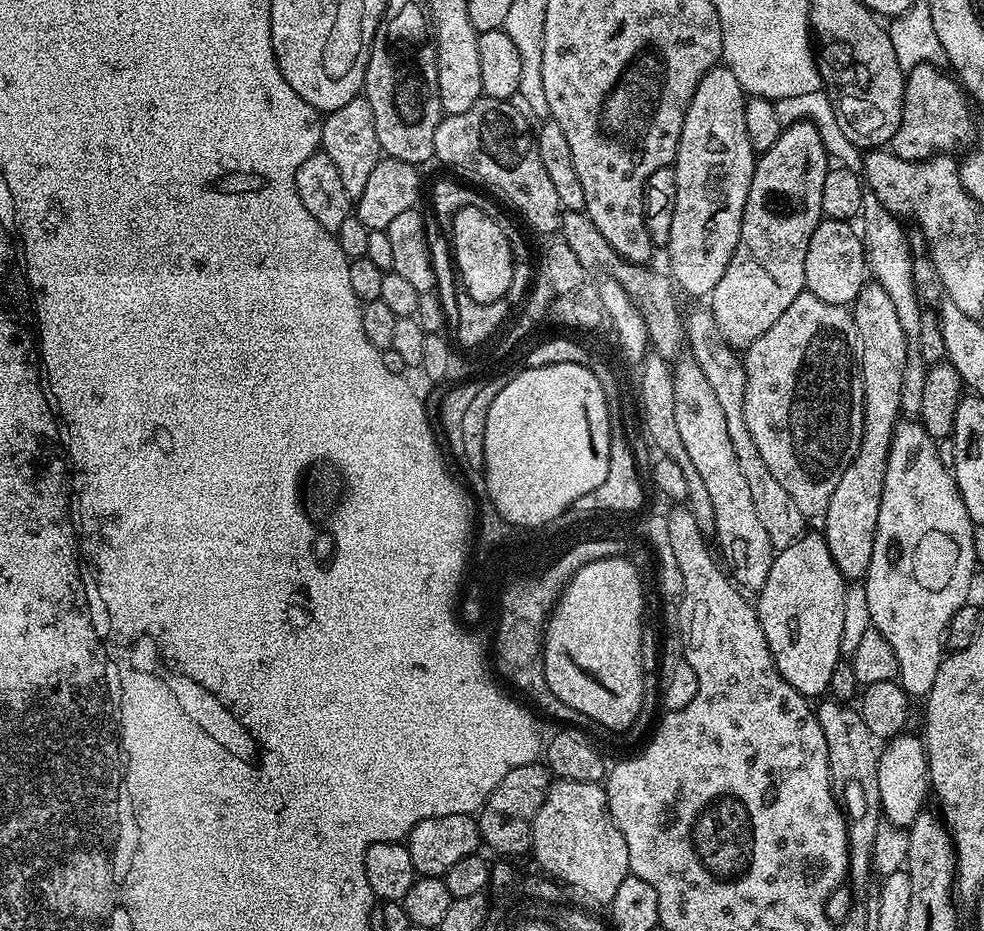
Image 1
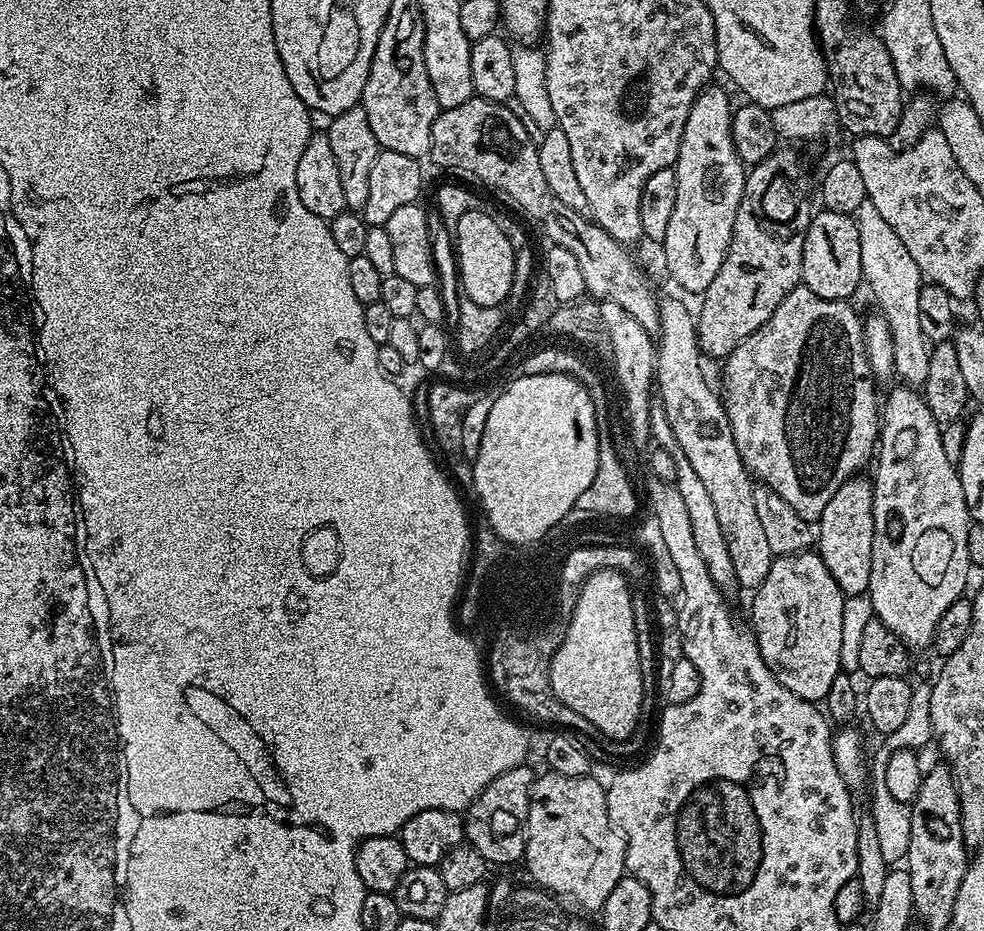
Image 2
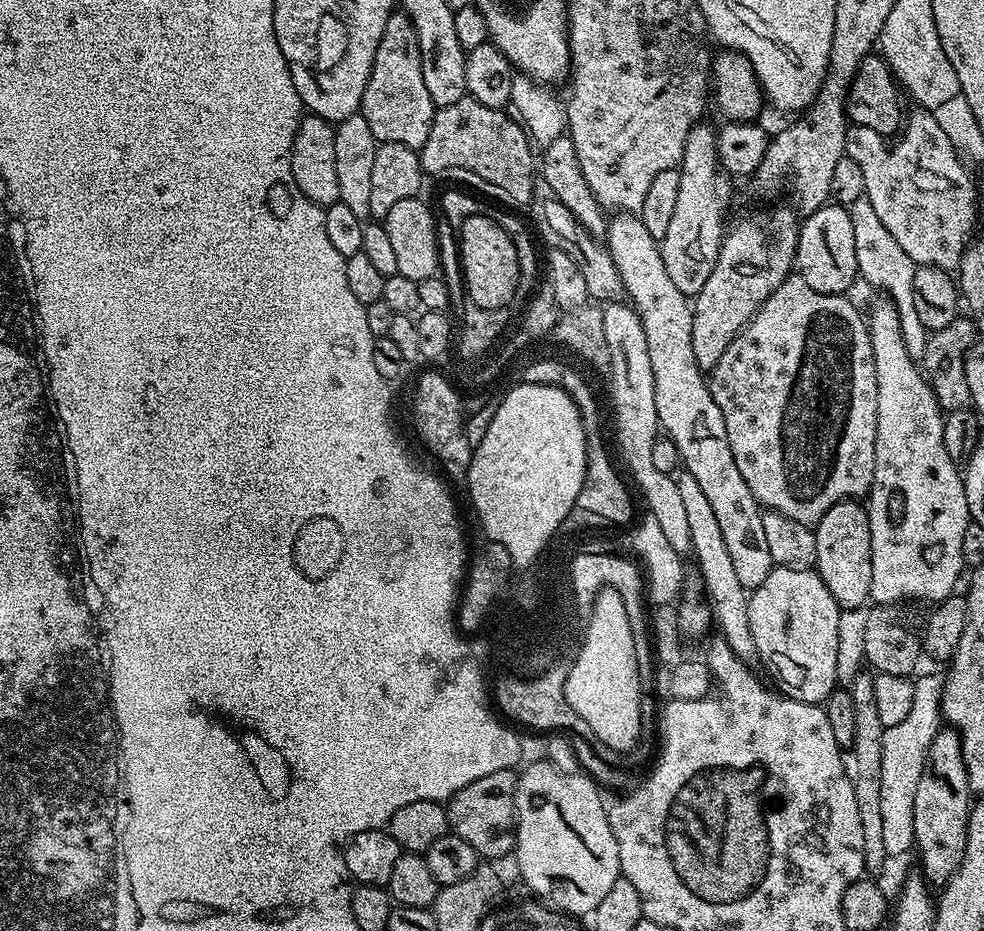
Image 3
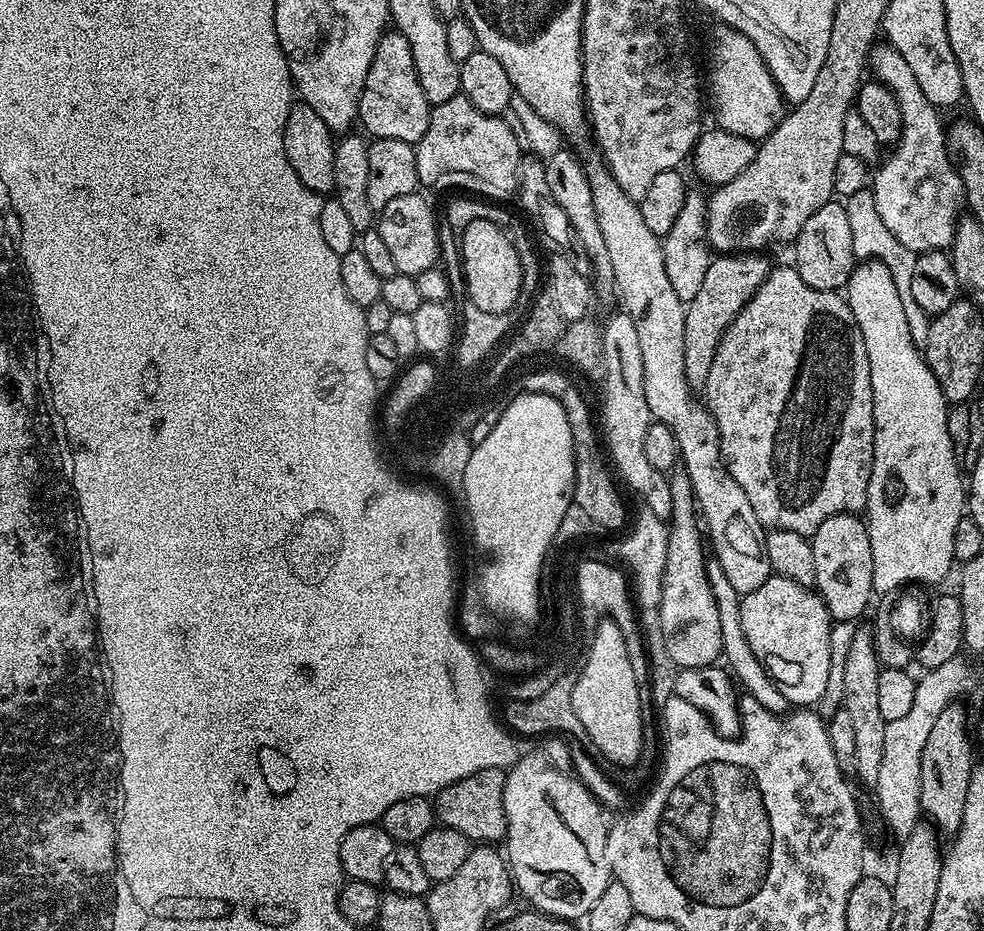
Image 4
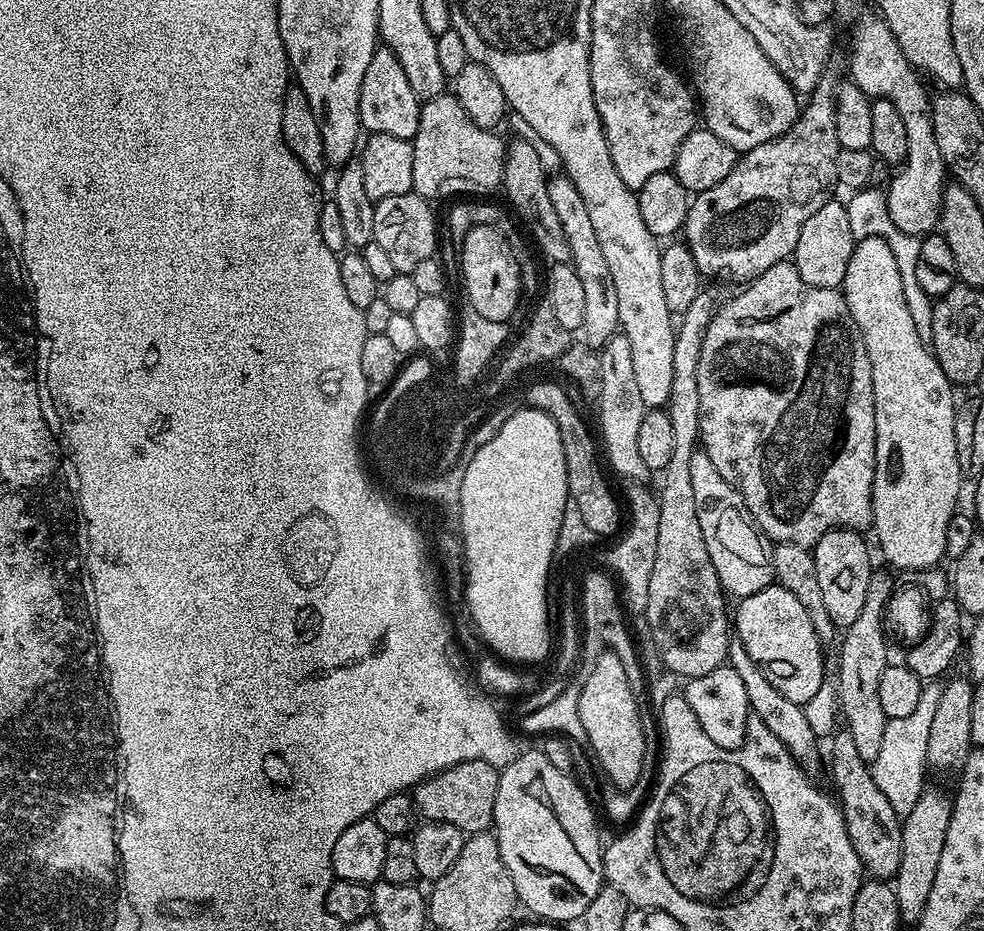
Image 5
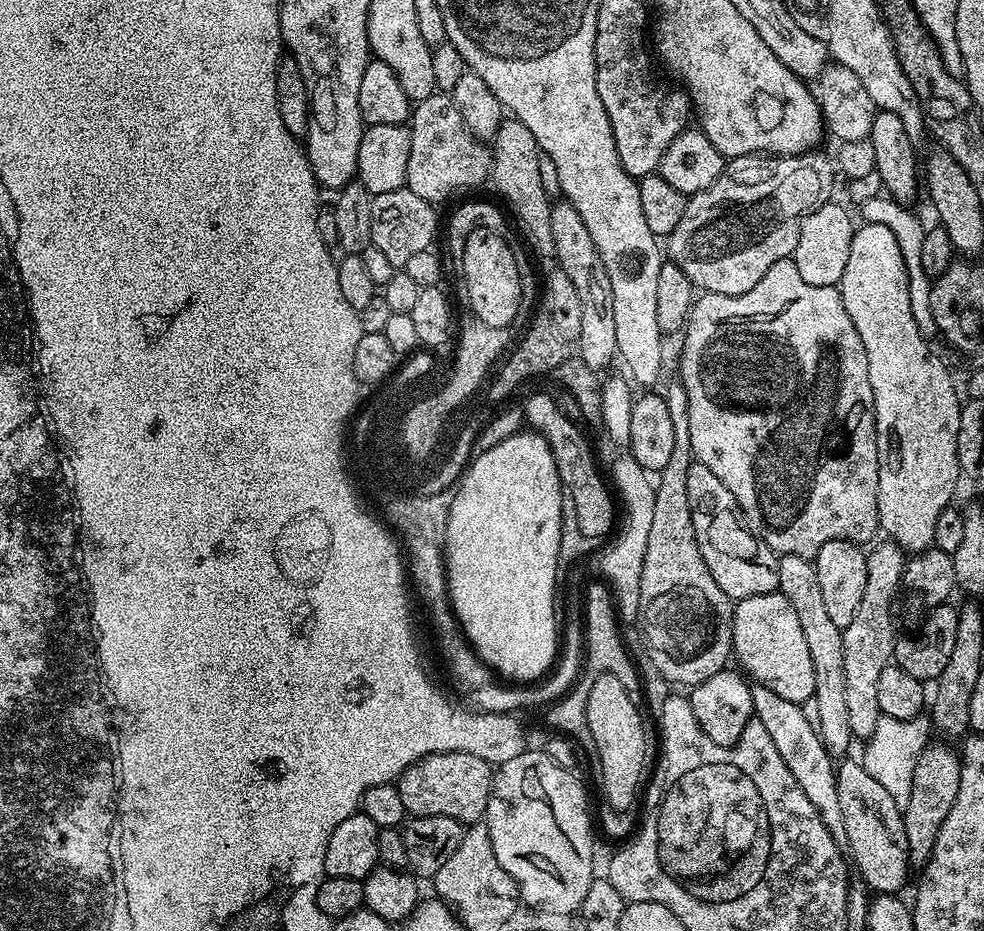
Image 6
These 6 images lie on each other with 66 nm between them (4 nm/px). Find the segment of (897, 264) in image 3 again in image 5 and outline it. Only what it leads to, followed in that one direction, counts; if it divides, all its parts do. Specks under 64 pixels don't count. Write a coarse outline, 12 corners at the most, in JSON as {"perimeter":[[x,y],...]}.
{"perimeter":[[876,186],[844,209],[853,241],[882,238],[902,274],[918,338],[931,345],[933,297],[918,286],[920,240],[894,226]]}

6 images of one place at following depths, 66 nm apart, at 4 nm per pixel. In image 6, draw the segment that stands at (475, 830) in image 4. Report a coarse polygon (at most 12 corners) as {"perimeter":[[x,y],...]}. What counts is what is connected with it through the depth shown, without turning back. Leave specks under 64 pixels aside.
{"perimeter":[[432,752],[395,781],[409,817],[484,820],[493,765]]}

